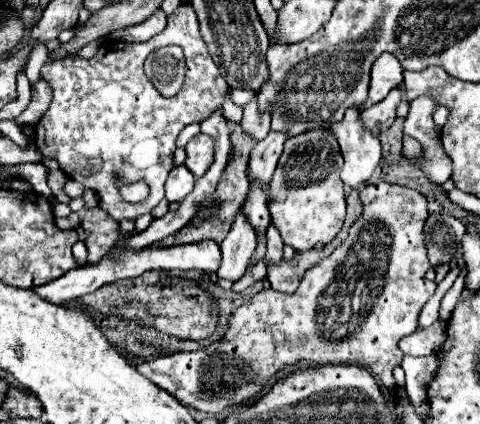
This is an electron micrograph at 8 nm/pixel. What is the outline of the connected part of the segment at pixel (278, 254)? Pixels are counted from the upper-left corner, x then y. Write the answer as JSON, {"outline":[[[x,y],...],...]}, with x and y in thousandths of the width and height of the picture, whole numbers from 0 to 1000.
{"outline":[[[571,526],[558,531],[554,554],[558,554],[558,592],[554,592],[550,616],[554,616],[554,625],[558,625],[558,620],[567,620],[567,611],[588,611],[588,583],[592,583],[592,573],[588,573],[588,559],[583,559],[583,550],[575,545]]]}

